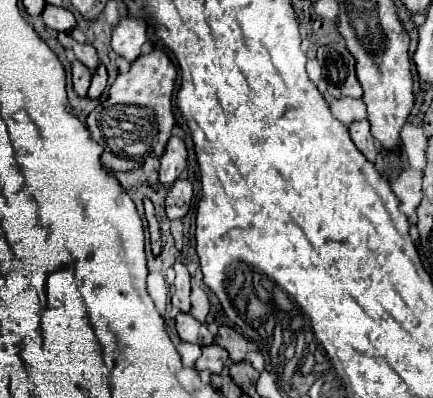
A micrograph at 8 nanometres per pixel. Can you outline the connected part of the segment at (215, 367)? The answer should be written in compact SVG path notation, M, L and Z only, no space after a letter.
M211 343L211 345L205 345L205 347L203 347L203 353L201 353L201 357L197 359L195 369L197 369L197 371L207 369L207 371L211 371L211 373L221 373L221 369L223 369L223 365L225 365L227 361L229 361L227 351L225 351L223 347Z

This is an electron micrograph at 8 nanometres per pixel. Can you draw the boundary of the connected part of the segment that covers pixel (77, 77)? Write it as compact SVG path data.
M71 61L71 79L73 79L75 93L85 97L87 87L91 83L91 71L87 71L87 67L83 67L83 63L79 63L79 61Z

